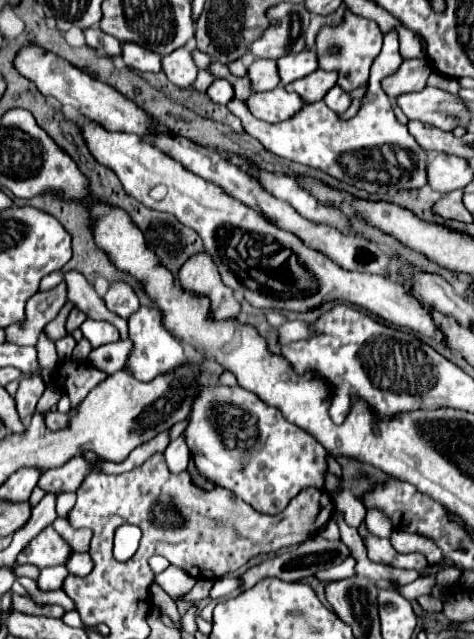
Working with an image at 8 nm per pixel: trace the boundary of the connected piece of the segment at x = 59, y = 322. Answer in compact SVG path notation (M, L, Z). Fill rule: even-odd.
M67 302L67 304L63 306L63 310L59 312L59 316L53 318L53 320L45 326L45 332L49 332L49 336L53 336L55 340L59 340L61 336L65 336L65 334L67 334L65 322L67 322L67 316L69 316L69 312L71 312L73 308L75 308L75 306L73 306L71 302Z

